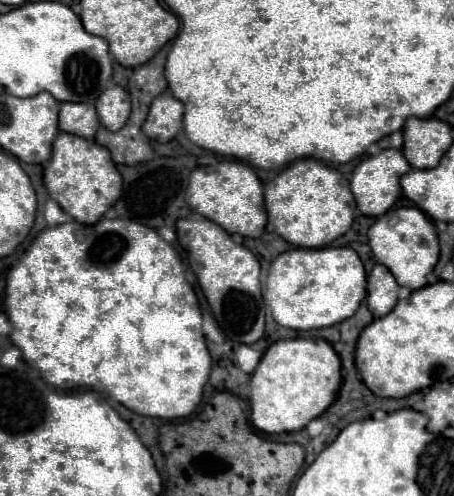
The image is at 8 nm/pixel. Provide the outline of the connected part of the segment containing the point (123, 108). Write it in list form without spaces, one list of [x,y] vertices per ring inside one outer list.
[[[110,87],[96,99],[96,111],[108,131],[118,131],[128,121],[130,97],[122,87]]]

